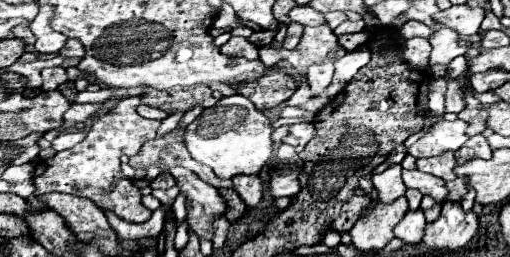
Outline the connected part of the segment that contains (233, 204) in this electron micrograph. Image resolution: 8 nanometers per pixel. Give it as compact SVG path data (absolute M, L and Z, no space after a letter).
M220 190L222 198L226 198L226 218L230 222L236 222L238 218L242 218L248 212L248 206L238 198L236 190Z

